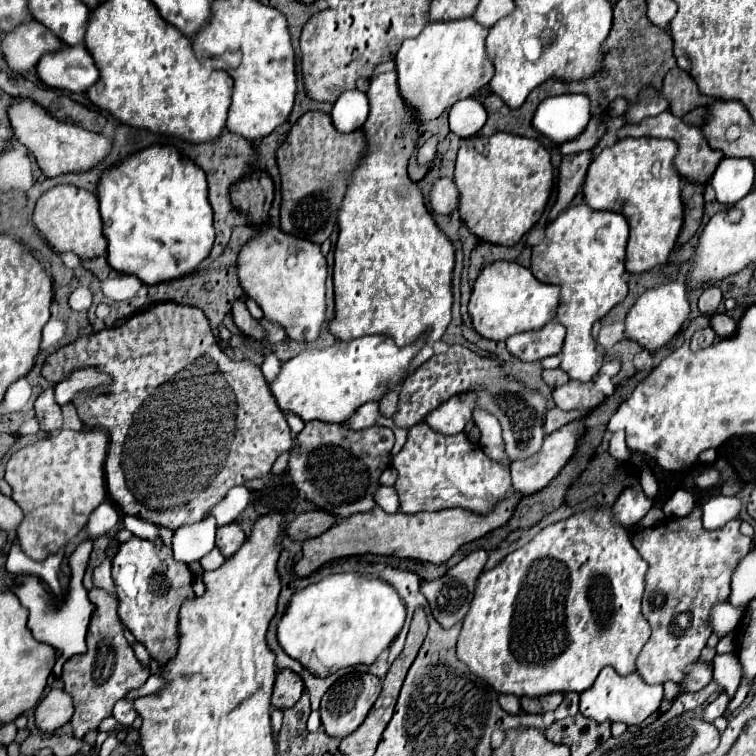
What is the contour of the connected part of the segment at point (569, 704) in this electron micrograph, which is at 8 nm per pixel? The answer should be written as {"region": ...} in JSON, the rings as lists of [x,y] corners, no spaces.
{"region":[[[564,695],[562,705],[554,711],[556,719],[564,719],[564,717],[576,715],[578,713],[578,701],[580,701],[580,695]]]}

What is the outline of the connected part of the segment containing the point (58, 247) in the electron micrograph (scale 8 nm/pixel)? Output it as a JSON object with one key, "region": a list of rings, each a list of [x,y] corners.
{"region":[[[58,185],[46,191],[34,207],[32,221],[40,235],[50,243],[58,253],[72,251],[80,259],[92,259],[106,253],[106,239],[102,235],[102,219],[98,209],[98,197],[86,189],[74,185]]]}

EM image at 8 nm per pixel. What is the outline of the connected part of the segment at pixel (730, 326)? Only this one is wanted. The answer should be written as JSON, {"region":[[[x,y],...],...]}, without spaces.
{"region":[[[718,313],[710,317],[710,325],[716,331],[716,335],[724,337],[724,339],[732,337],[736,333],[736,329],[738,329],[738,325],[736,325],[734,319],[730,319],[728,315],[718,315]]]}

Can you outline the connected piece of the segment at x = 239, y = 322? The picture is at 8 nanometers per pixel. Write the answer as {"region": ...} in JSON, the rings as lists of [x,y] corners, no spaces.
{"region":[[[236,301],[236,303],[232,305],[232,317],[234,317],[236,327],[238,327],[244,335],[248,335],[248,337],[252,337],[252,339],[256,339],[256,341],[262,341],[264,331],[262,331],[262,327],[260,327],[260,323],[248,313],[244,301]]]}

